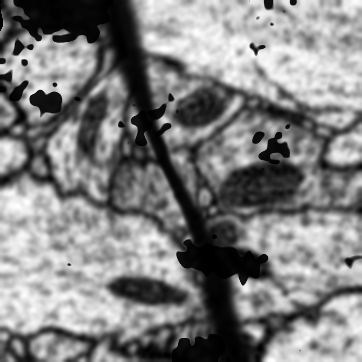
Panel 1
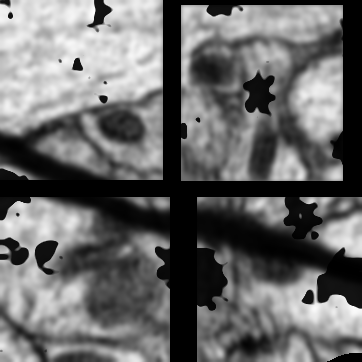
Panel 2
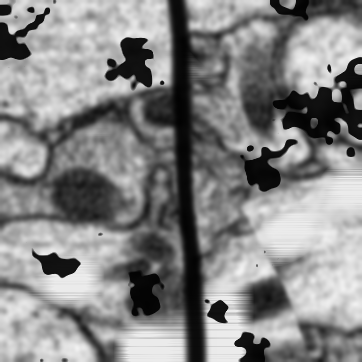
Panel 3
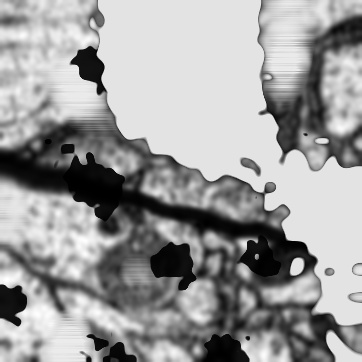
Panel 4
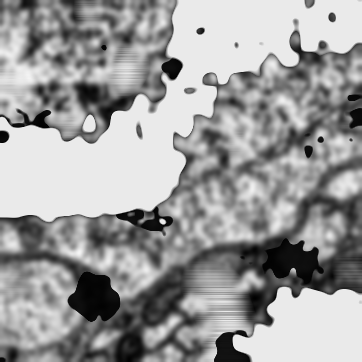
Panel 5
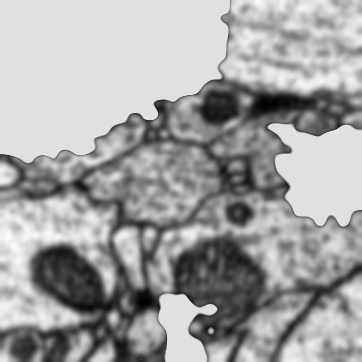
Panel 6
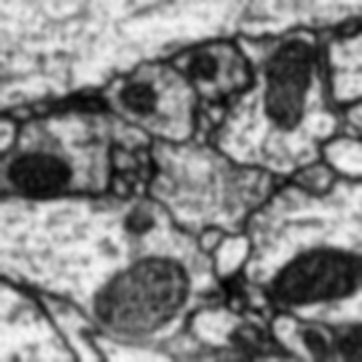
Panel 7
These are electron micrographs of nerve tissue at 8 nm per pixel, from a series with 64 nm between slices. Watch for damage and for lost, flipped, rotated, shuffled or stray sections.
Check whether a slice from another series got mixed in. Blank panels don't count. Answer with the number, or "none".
5

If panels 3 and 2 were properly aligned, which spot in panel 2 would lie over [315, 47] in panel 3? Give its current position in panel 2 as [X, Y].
[331, 80]

